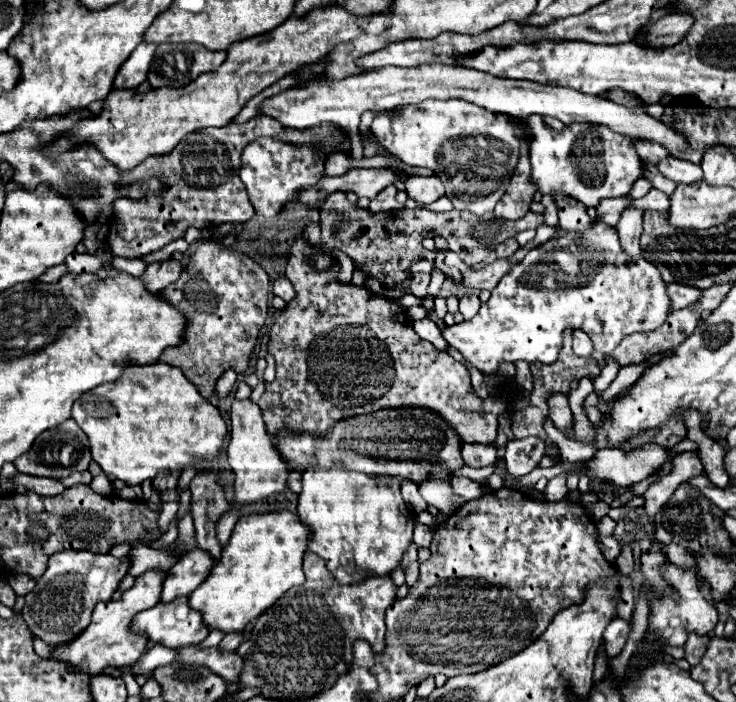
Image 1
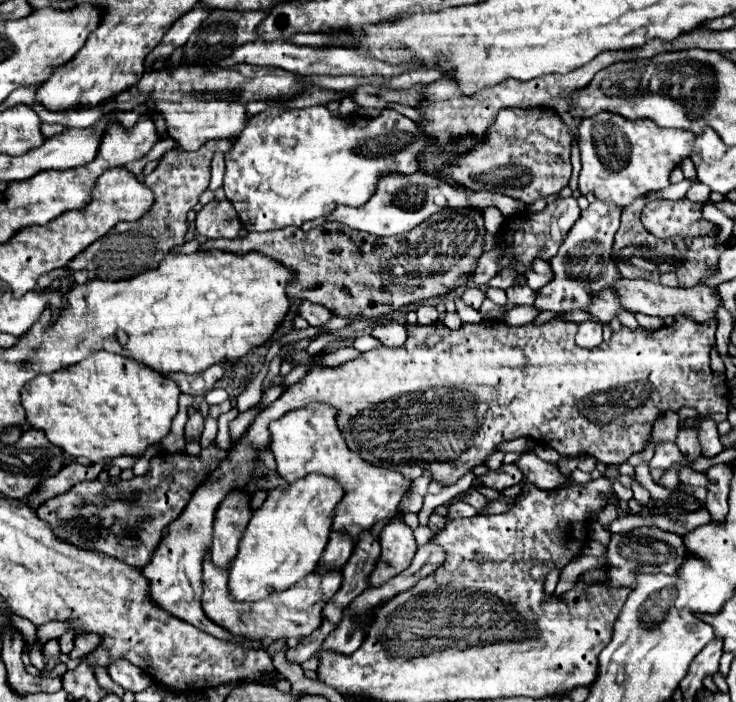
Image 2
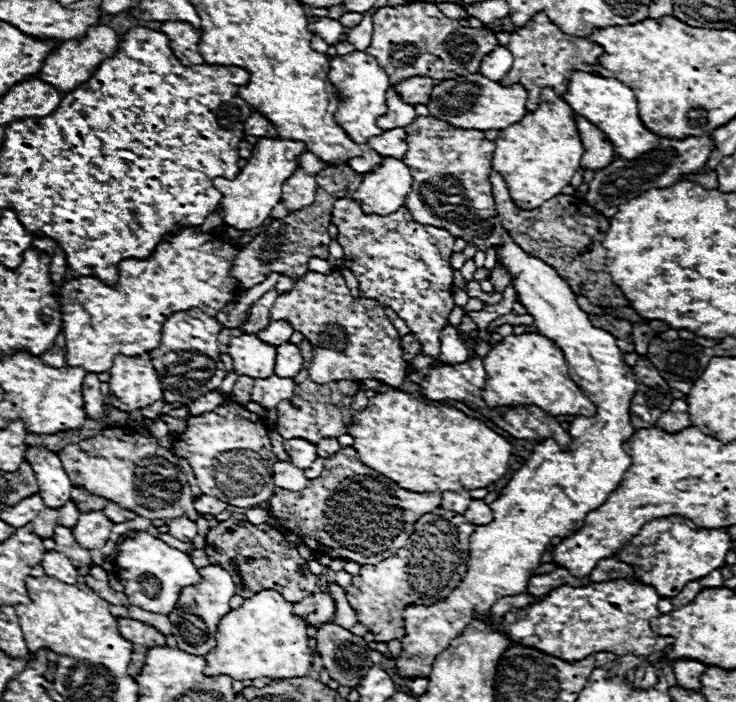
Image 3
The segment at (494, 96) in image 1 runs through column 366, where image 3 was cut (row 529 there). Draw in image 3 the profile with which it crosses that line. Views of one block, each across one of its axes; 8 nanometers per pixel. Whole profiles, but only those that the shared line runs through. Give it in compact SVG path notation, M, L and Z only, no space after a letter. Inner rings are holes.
M86 512L78 516L78 522L72 528L72 534L76 536L78 544L84 544L84 548L100 550L108 542L112 526L114 524L104 516L104 512Z

